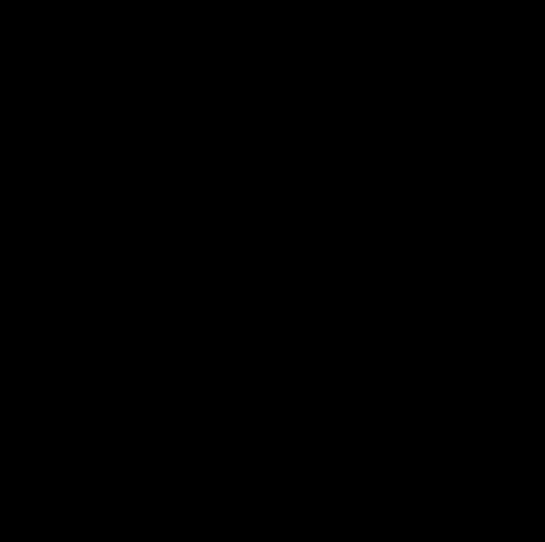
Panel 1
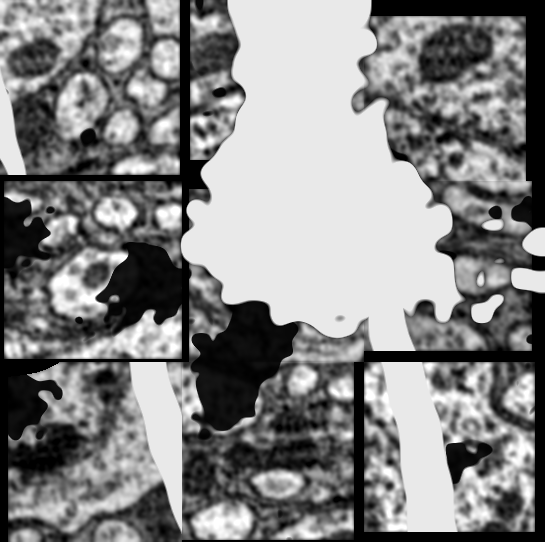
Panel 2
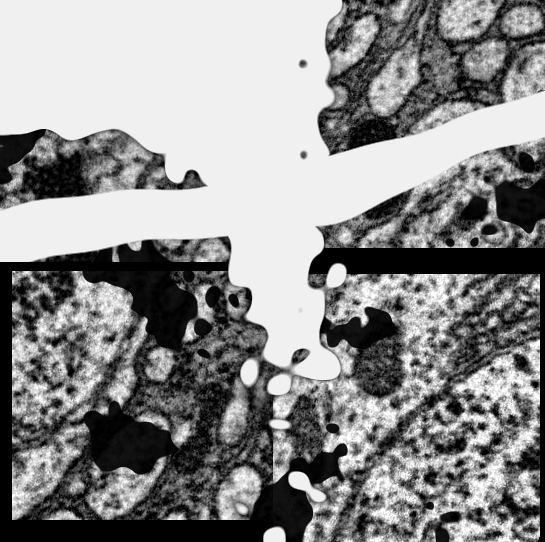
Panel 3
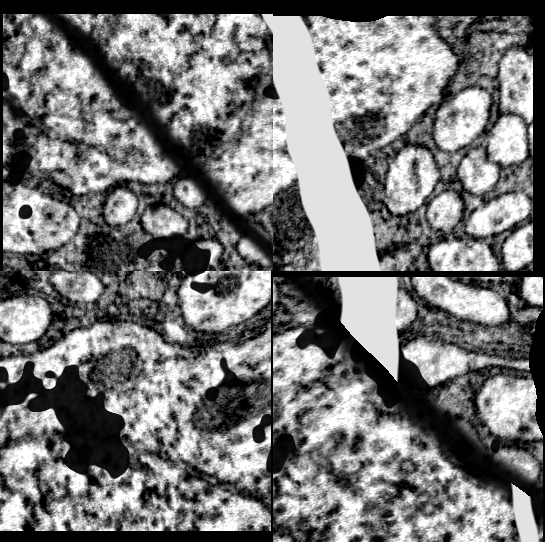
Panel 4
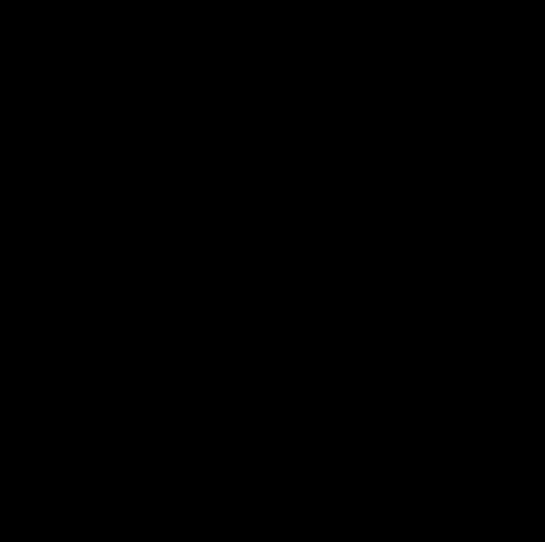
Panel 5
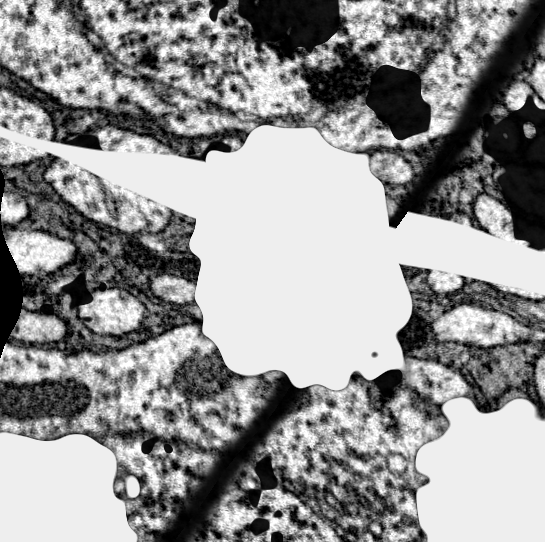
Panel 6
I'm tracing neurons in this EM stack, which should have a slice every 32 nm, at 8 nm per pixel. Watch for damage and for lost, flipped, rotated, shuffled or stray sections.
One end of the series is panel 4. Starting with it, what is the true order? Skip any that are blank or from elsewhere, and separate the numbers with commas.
4, 2, 6, 3

